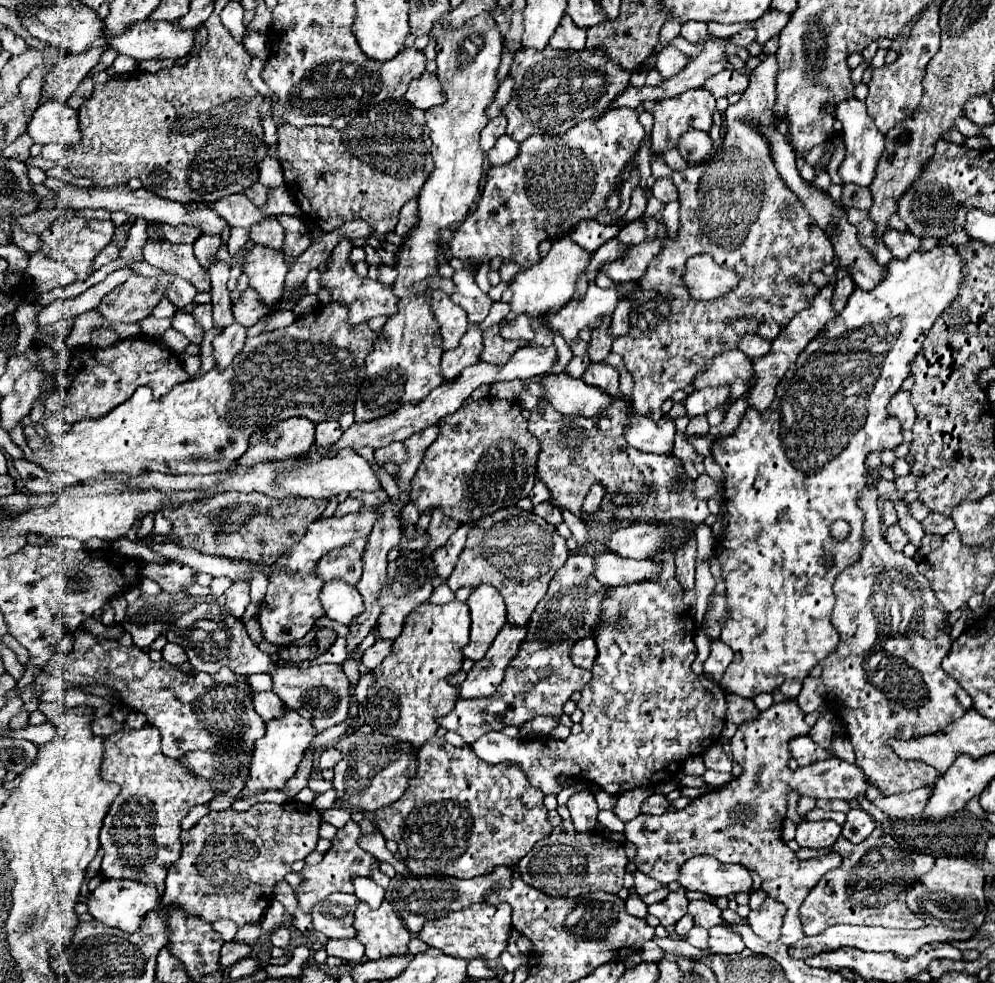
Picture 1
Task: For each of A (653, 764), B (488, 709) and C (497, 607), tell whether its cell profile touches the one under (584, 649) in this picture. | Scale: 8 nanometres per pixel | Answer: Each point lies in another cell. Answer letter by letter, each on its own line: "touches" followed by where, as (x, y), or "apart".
A: touches (597, 651)
B: touches (570, 657)
C: apart

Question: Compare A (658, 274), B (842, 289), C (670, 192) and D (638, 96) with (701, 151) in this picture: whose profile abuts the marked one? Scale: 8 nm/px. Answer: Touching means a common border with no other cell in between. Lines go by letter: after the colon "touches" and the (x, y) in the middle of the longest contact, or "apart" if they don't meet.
A: touches (703, 160)
B: apart
C: apart
D: apart

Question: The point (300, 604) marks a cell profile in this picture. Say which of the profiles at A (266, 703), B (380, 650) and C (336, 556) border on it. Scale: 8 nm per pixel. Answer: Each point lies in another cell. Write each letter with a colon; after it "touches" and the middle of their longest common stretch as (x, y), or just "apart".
A: apart
B: apart
C: touches (330, 551)

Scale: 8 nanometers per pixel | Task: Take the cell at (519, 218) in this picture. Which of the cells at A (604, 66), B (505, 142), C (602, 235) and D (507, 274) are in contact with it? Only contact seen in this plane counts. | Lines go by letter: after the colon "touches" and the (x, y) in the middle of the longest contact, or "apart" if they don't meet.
A: touches (567, 130)
B: touches (508, 161)
C: touches (580, 221)
D: touches (513, 261)

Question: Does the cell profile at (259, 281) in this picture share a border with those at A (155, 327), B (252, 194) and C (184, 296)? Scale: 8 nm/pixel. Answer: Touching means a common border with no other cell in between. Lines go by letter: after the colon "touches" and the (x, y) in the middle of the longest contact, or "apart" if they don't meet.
A: apart
B: apart
C: apart

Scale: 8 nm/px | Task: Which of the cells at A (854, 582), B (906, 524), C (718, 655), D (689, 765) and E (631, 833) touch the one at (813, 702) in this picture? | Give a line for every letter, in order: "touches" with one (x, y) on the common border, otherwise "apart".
A: touches (824, 688)
B: apart
C: apart
D: apart
E: touches (799, 707)

